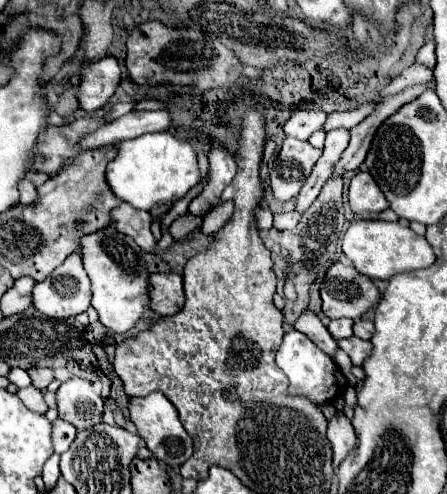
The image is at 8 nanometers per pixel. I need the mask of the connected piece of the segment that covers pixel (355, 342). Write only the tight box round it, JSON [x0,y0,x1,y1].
[338,336,372,366]

